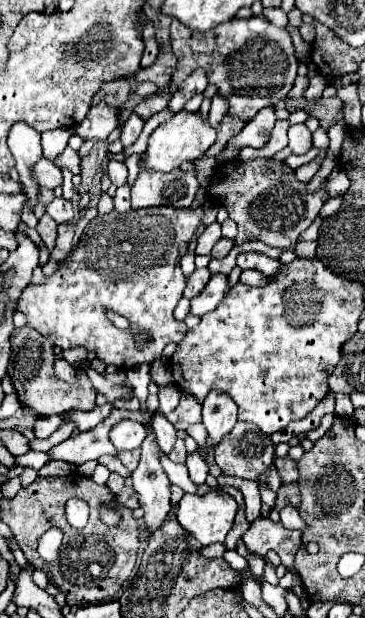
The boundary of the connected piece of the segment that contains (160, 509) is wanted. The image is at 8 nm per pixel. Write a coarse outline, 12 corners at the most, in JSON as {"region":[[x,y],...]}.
{"region":[[153,430],[131,474],[149,530],[167,518],[169,480]]}

